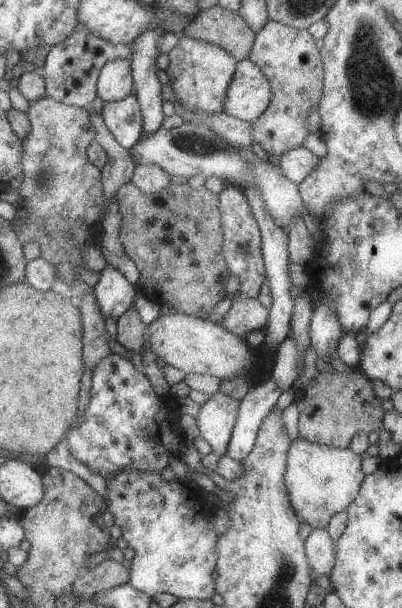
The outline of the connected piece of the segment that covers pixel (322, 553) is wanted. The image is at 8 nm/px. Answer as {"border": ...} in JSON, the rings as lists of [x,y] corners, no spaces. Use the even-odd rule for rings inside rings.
{"border":[[[326,528],[312,529],[304,542],[308,564],[318,575],[326,576],[334,566],[334,544]]]}

